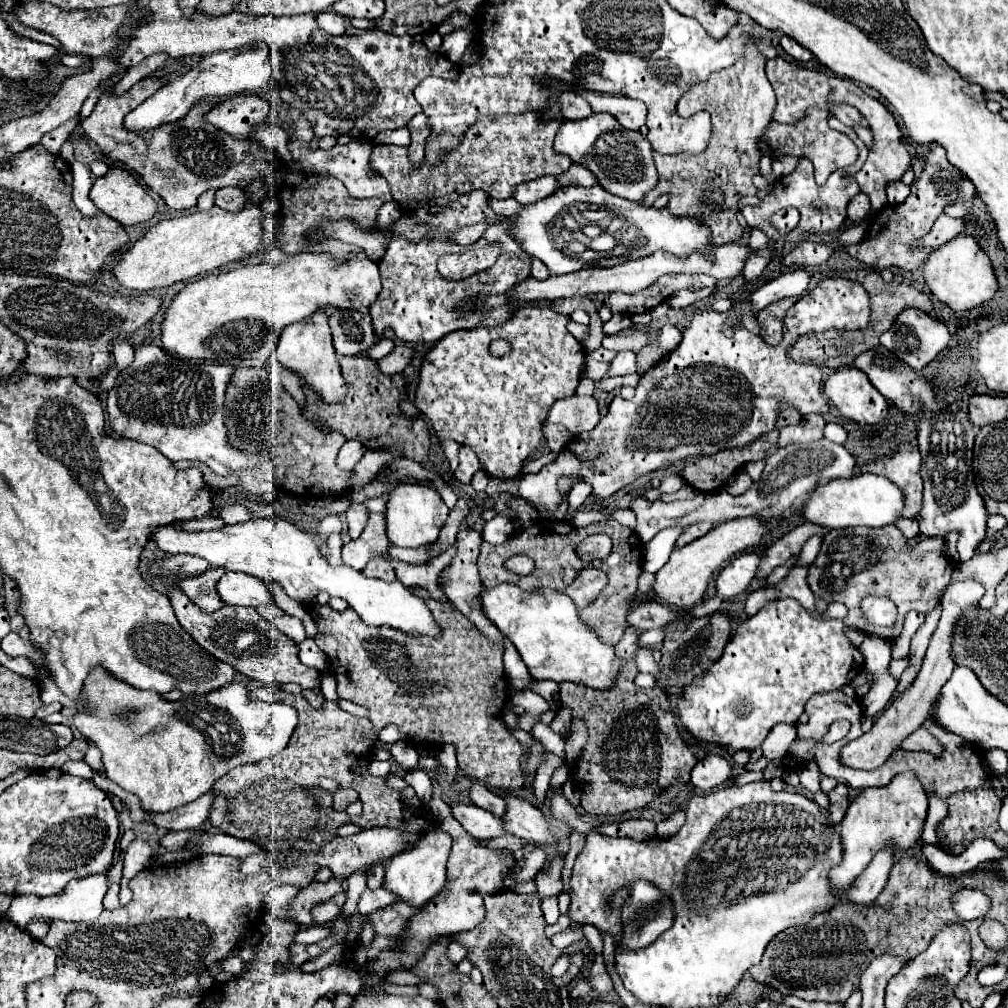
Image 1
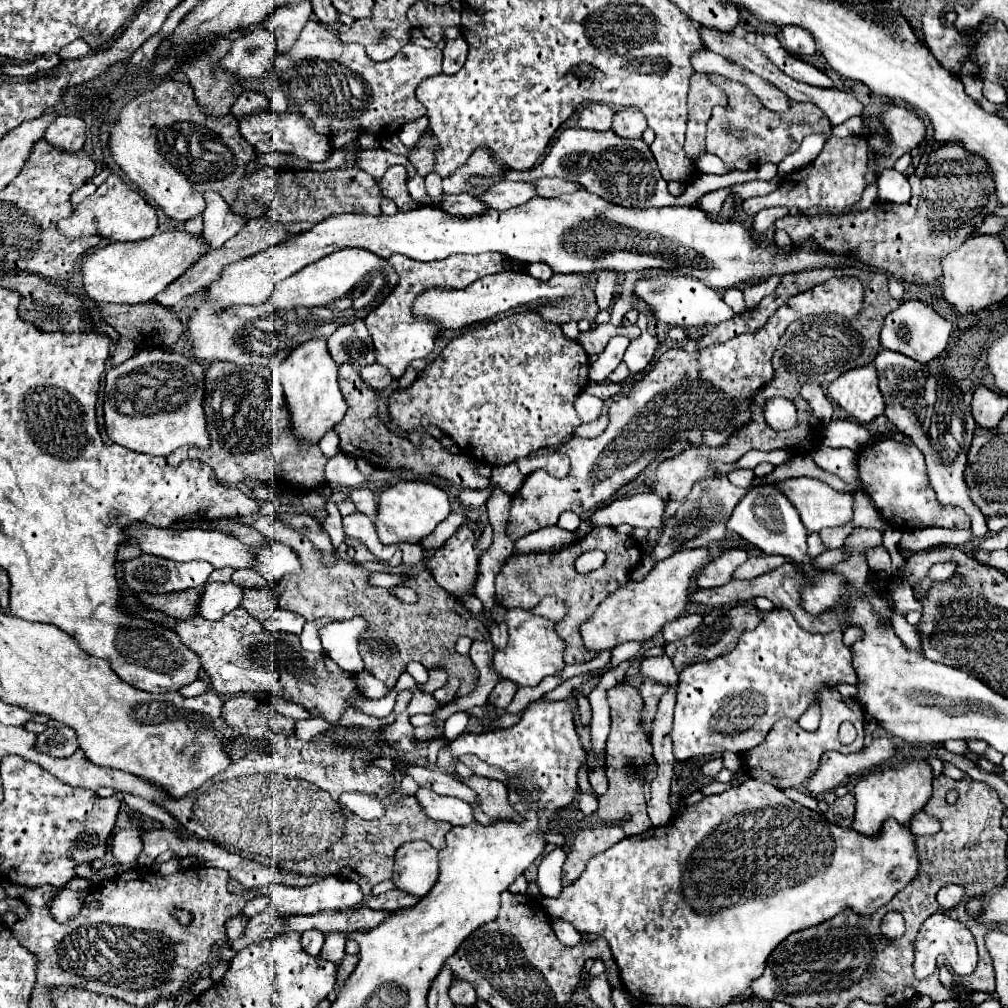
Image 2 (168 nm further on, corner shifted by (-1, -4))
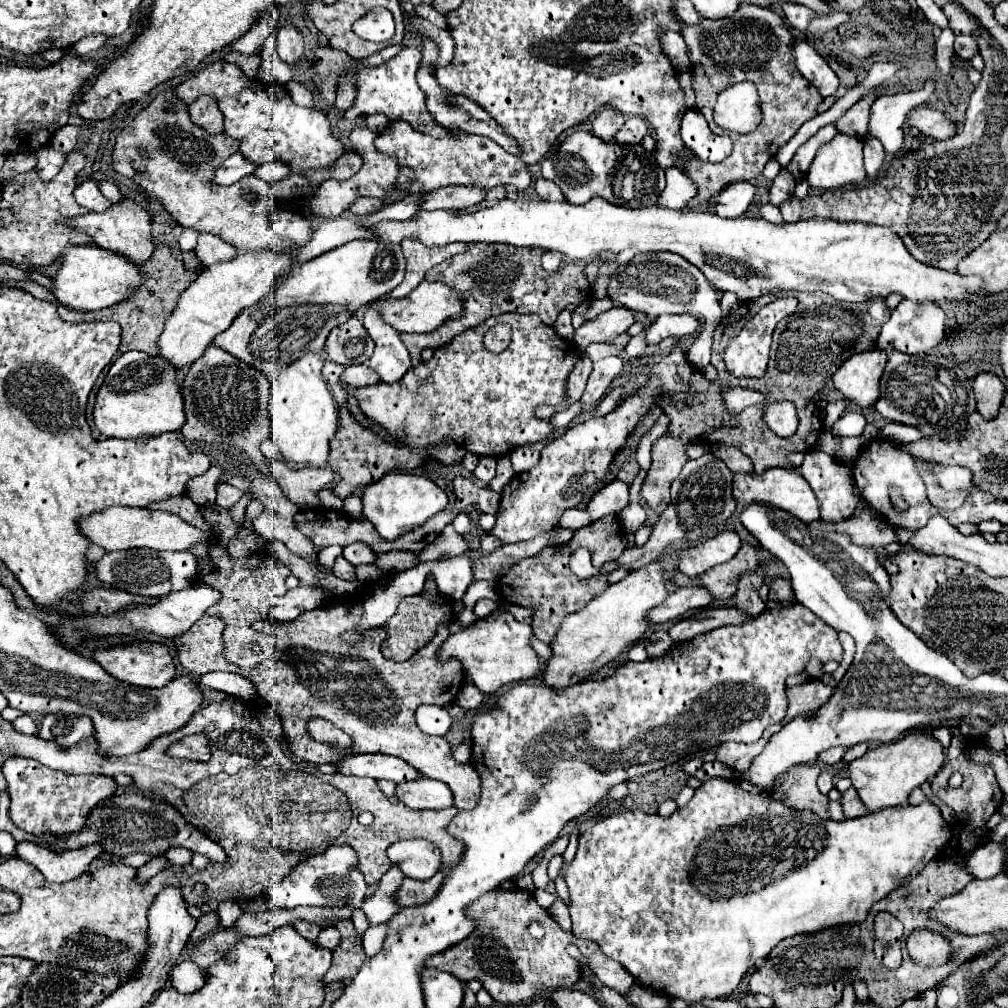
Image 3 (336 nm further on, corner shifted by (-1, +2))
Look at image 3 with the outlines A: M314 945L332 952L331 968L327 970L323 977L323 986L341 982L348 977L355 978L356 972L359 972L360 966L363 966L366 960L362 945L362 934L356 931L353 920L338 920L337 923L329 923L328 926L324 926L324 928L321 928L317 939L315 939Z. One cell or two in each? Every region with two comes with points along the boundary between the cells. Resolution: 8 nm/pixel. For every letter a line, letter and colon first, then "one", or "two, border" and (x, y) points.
A: two, border (328, 925), (333, 926), (340, 935), (340, 941), (332, 951)

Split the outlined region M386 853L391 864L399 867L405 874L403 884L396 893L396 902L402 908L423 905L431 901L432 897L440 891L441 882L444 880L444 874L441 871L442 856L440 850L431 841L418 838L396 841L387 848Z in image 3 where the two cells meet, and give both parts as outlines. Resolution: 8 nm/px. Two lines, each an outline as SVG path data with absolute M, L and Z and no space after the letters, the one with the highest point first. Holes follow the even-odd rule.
M408 839L396 841L387 848L392 865L399 867L405 878L418 881L431 879L443 866L440 850L426 839Z
M437 871L431 879L418 881L406 877L396 893L396 902L404 907L416 907L432 900L440 891L441 882L444 880L442 871Z

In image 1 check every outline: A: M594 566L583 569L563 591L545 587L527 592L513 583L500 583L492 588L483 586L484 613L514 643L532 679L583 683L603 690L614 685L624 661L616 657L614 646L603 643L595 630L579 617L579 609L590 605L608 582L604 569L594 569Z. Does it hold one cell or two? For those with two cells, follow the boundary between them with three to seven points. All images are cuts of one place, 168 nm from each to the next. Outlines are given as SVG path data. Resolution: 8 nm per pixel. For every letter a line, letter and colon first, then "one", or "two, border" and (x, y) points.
A: two, border (560, 591), (570, 599), (578, 609)

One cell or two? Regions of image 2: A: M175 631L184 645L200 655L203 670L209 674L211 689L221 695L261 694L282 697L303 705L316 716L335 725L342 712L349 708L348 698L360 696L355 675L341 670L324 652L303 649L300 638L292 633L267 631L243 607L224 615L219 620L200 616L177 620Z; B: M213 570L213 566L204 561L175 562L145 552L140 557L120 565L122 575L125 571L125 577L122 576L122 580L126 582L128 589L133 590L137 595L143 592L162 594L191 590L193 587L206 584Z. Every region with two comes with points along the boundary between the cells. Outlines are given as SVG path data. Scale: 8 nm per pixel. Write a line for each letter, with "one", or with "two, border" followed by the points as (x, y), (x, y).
A: one
B: one

